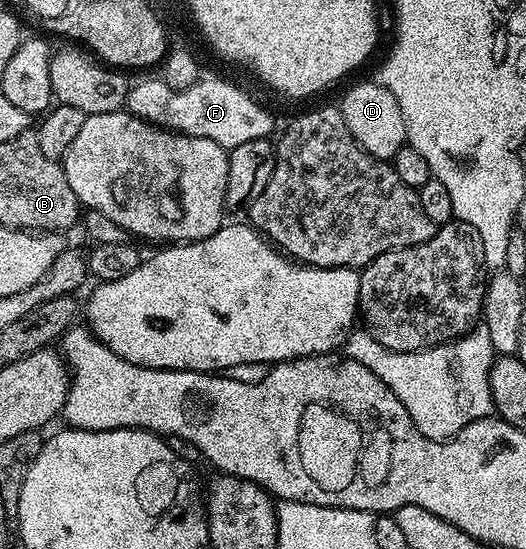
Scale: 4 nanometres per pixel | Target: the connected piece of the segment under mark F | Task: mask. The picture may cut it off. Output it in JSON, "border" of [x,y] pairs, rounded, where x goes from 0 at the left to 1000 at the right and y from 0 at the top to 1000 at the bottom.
{"border":[[[382,140],[359,162],[329,162],[308,144],[272,144],[241,168],[240,200],[314,239],[329,239],[359,250],[390,250],[413,257],[428,271],[466,264],[466,257],[506,253],[523,224],[515,209],[475,173],[432,144]]]}

